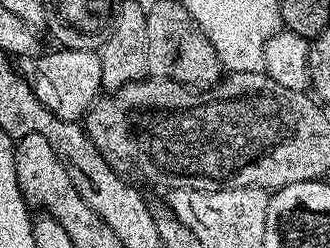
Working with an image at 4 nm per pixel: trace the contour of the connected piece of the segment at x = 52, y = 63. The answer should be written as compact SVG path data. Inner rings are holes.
M72 47L55 50L59 51L48 50L34 58L24 58L23 67L21 63L21 74L31 84L31 88L35 90L35 96L41 101L41 105L45 105L45 109L61 117L61 121L79 123L103 91L99 51L86 51Z

